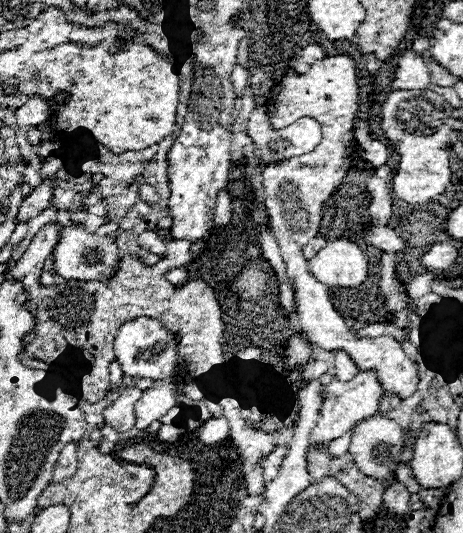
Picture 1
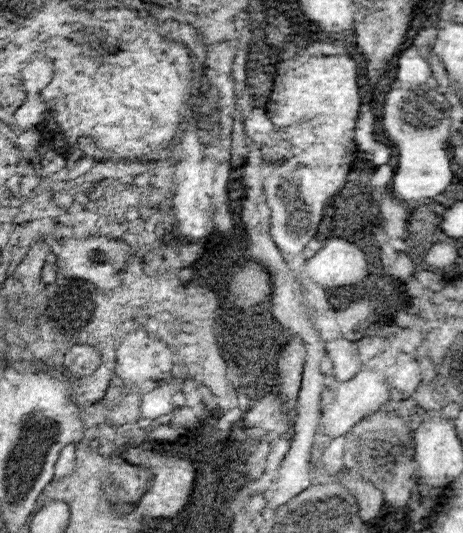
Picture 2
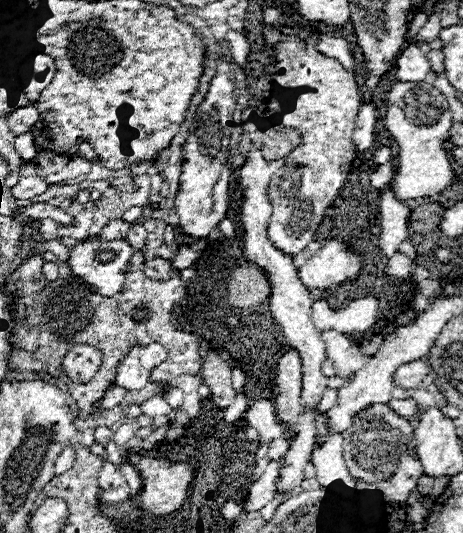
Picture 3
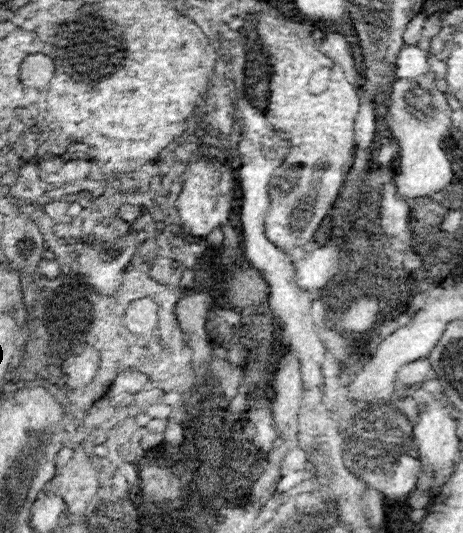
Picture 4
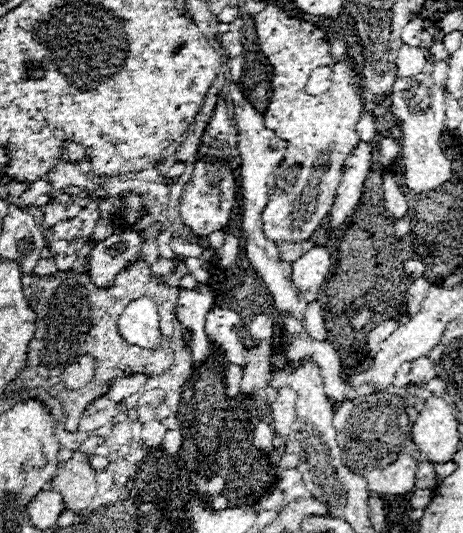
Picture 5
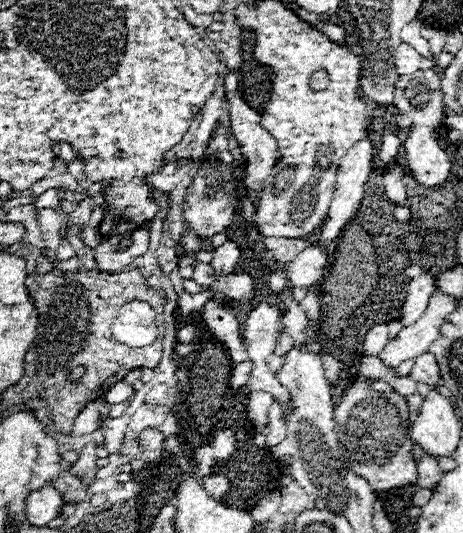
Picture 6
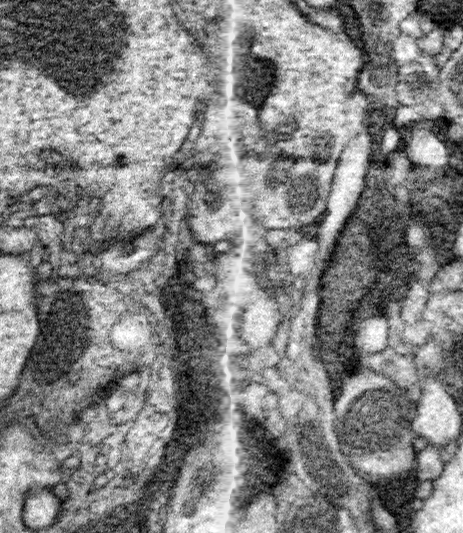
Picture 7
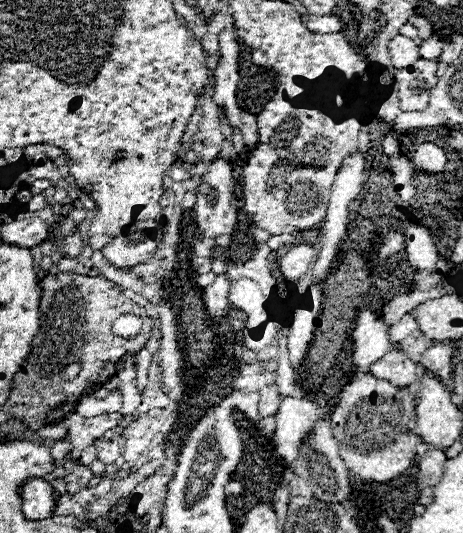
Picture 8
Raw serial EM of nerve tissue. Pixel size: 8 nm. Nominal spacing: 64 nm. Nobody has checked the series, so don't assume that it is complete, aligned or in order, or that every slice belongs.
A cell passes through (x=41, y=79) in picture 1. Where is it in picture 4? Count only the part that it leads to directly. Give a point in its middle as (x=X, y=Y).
(x=129, y=70)

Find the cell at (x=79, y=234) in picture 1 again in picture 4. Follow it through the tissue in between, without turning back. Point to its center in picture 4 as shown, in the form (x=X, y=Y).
(x=103, y=265)

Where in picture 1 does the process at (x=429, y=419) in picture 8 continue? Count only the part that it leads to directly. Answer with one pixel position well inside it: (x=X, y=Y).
(x=438, y=461)

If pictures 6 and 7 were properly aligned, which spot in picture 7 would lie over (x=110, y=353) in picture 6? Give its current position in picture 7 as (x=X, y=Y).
(x=110, y=359)

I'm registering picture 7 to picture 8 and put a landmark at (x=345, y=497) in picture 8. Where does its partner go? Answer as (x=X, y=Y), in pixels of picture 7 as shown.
(x=345, y=491)

